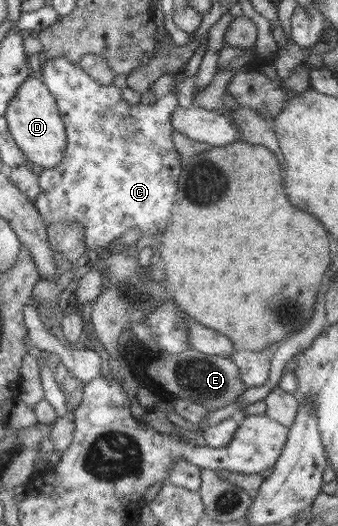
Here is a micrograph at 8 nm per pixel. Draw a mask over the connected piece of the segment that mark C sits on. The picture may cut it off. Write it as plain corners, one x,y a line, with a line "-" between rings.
62,56
61,58
49,58
43,59
41,65
42,74
41,79
45,83
45,86
50,90
50,93
54,96
57,102
59,115
62,117
64,127
66,128
66,147
64,150
61,164
58,164
55,168
45,169
39,175
38,185
40,188
39,194
34,198
34,205
40,214
40,217
44,220
44,223
48,226
50,224
79,222
83,226
85,235
85,244
89,251
101,251
103,249
113,250
116,242
128,231
130,228
136,228
142,232
142,236
160,236
158,234
160,230
165,231
167,224
172,218
172,208
174,202
176,202
176,195
178,194
178,180
179,175
182,172
182,165
185,161
184,157
176,151
174,142
172,141
172,127
170,118
177,108
179,108
179,102
177,96
175,96
175,86
172,93
163,96
160,100
157,100
155,104
128,104
123,100
122,90
116,87
114,84
103,85
97,80
93,80
87,72
85,72
79,64
71,62
68,58

